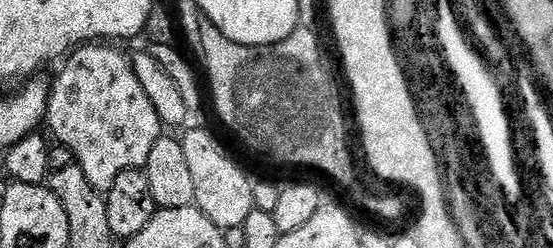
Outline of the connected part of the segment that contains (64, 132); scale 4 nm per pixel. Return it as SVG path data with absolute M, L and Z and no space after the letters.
M87 43L71 52L65 58L62 70L58 73L58 78L53 78L50 86L50 98L48 99L48 107L46 108L45 124L50 125L50 129L54 132L54 137L61 148L66 149L77 161L78 166L84 171L84 175L88 175L88 183L92 183L92 187L97 193L106 194L112 187L112 183L116 183L116 175L120 175L120 171L128 171L129 169L145 170L148 163L148 155L152 152L152 147L156 147L156 143L164 136L164 126L160 115L156 115L156 107L152 107L152 99L148 99L148 95L144 95L144 87L140 87L140 79L136 79L134 74L134 66L129 56L125 57L118 49L109 49L106 43Z

